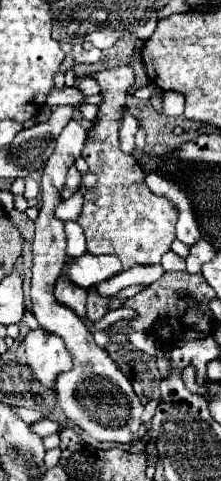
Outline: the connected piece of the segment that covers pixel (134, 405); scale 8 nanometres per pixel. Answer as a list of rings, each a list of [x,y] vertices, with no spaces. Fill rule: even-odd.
[[[71,120],[55,146],[55,152],[45,162],[43,178],[41,178],[41,210],[35,220],[35,238],[33,238],[33,280],[31,280],[31,310],[37,318],[37,322],[63,338],[67,350],[73,356],[73,368],[69,372],[59,374],[55,380],[55,396],[57,406],[65,412],[65,416],[75,422],[83,432],[87,432],[91,438],[99,442],[117,442],[127,444],[131,442],[141,426],[141,414],[143,404],[139,402],[129,378],[115,366],[115,362],[109,358],[105,348],[99,348],[93,340],[93,334],[83,324],[83,318],[79,318],[69,306],[63,306],[57,302],[53,290],[59,274],[65,268],[67,254],[67,236],[65,236],[65,222],[55,216],[55,208],[61,202],[59,194],[63,190],[63,182],[67,176],[67,170],[75,164],[75,160],[81,156],[81,150],[87,140],[87,130],[77,122]]]

